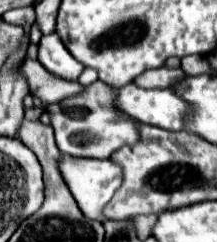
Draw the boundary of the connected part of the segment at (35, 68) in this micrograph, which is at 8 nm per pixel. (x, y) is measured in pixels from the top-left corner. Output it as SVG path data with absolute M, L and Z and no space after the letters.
M26 59L22 65L22 73L28 79L30 91L36 93L36 97L40 97L40 101L44 103L60 103L60 99L74 97L84 91L84 87L78 81L56 77L50 71L46 71L38 61Z

